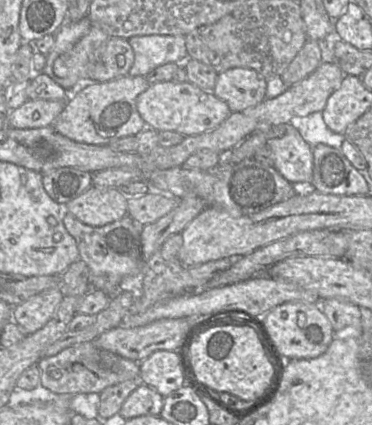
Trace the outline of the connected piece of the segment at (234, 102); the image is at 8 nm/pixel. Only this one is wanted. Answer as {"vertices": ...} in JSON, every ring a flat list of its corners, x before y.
{"vertices":[[230,68,218,73,213,94,224,101,231,112,242,112,265,99,267,79,250,68]]}

